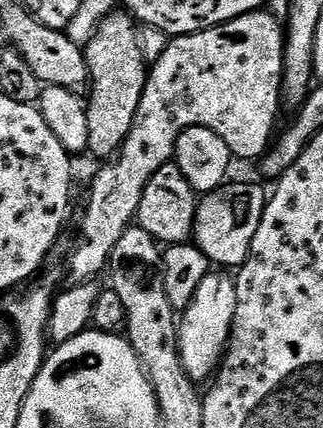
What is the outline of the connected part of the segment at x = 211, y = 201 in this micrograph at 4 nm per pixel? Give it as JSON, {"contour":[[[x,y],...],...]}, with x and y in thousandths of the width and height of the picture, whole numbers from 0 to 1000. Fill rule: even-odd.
{"contour":[[[700,425],[663,449],[632,451],[619,460],[594,558],[610,579],[641,593],[650,619],[681,621],[697,631],[734,631],[765,612],[777,593],[777,565],[789,565],[789,537],[802,537],[802,519],[814,519],[824,474],[827,449],[796,430]]]}

